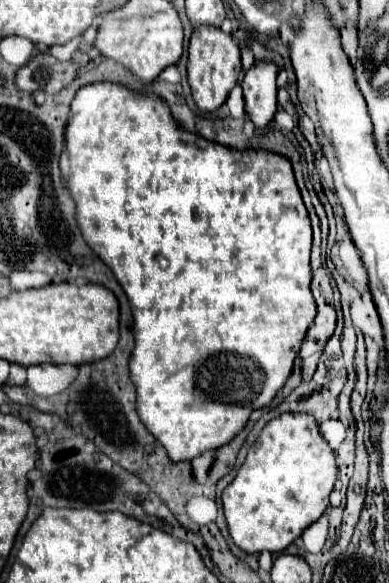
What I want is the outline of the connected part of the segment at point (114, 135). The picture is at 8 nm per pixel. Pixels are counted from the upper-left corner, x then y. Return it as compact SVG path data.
M97 82L79 88L75 100L71 102L71 118L65 130L65 148L59 158L59 168L61 178L65 186L69 186L69 194L77 206L75 216L77 226L81 228L81 236L85 236L85 242L93 248L93 252L97 252L97 256L111 268L131 304L135 348L129 360L129 376L137 390L137 416L155 436L155 440L161 442L161 446L167 450L171 462L193 460L203 452L221 448L243 430L253 410L269 406L275 394L283 388L291 374L293 360L299 354L301 340L305 338L305 332L315 318L315 300L309 288L312 280L309 266L312 228L301 193L295 184L291 162L279 154L263 150L231 152L225 146L183 132L159 96L135 94L121 84Z

